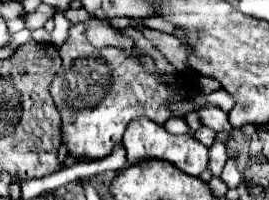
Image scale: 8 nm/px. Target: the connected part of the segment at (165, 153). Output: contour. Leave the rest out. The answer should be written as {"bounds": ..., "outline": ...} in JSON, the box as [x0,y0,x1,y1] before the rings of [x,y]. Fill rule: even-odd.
{"bounds":[122,117,208,177],"outline":[[[140,117],[134,119],[122,139],[126,151],[128,151],[128,163],[140,163],[144,159],[164,159],[170,161],[172,165],[176,165],[180,171],[198,177],[206,167],[208,167],[208,147],[202,145],[198,139],[194,139],[194,135],[186,133],[186,135],[172,135],[168,131],[164,131],[162,125],[150,121],[148,117]]]}

